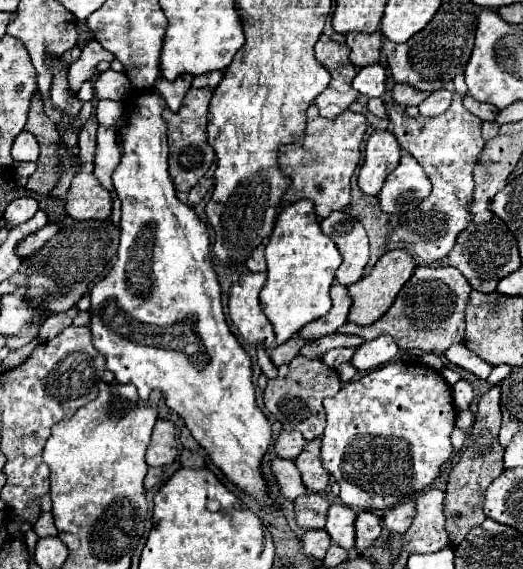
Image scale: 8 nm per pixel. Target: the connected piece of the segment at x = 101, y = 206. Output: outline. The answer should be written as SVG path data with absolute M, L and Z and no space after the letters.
M79 171L77 177L73 177L71 181L65 211L75 221L103 221L111 215L111 195L105 187L99 185L93 173Z

